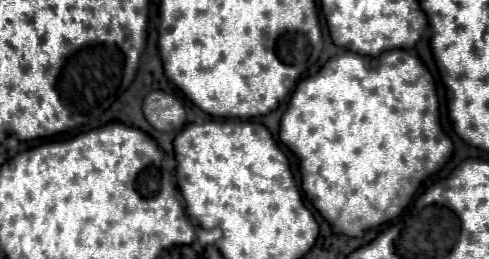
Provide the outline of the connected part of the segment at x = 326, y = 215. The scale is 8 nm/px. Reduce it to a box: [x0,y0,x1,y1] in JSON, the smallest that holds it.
[280,50,452,238]

